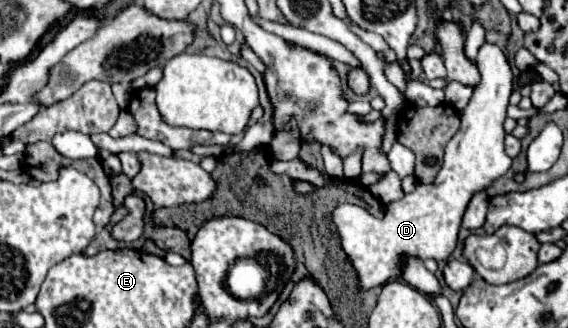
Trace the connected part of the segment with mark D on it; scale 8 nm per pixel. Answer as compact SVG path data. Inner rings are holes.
M488 42L480 48L476 64L478 64L478 70L482 74L482 82L478 84L478 88L474 88L474 94L472 94L468 106L460 112L462 126L446 146L444 164L440 168L436 180L428 186L418 184L418 188L414 192L406 194L402 200L390 202L390 208L386 204L386 210L384 210L382 218L372 216L368 210L356 206L356 204L338 204L332 210L332 222L334 222L334 226L338 230L338 236L340 236L340 248L344 250L344 254L350 260L354 272L358 274L360 290L370 290L370 288L376 288L376 286L384 286L388 280L400 278L402 276L402 260L406 256L408 258L418 258L418 260L426 260L426 258L448 260L450 254L454 252L456 244L458 244L458 230L462 226L462 216L464 216L472 196L476 192L482 192L488 186L492 186L492 182L496 178L500 178L510 168L512 158L504 152L506 132L504 132L502 124L504 124L504 118L506 118L508 96L512 92L512 72L508 68L504 52L496 44L488 44Z

